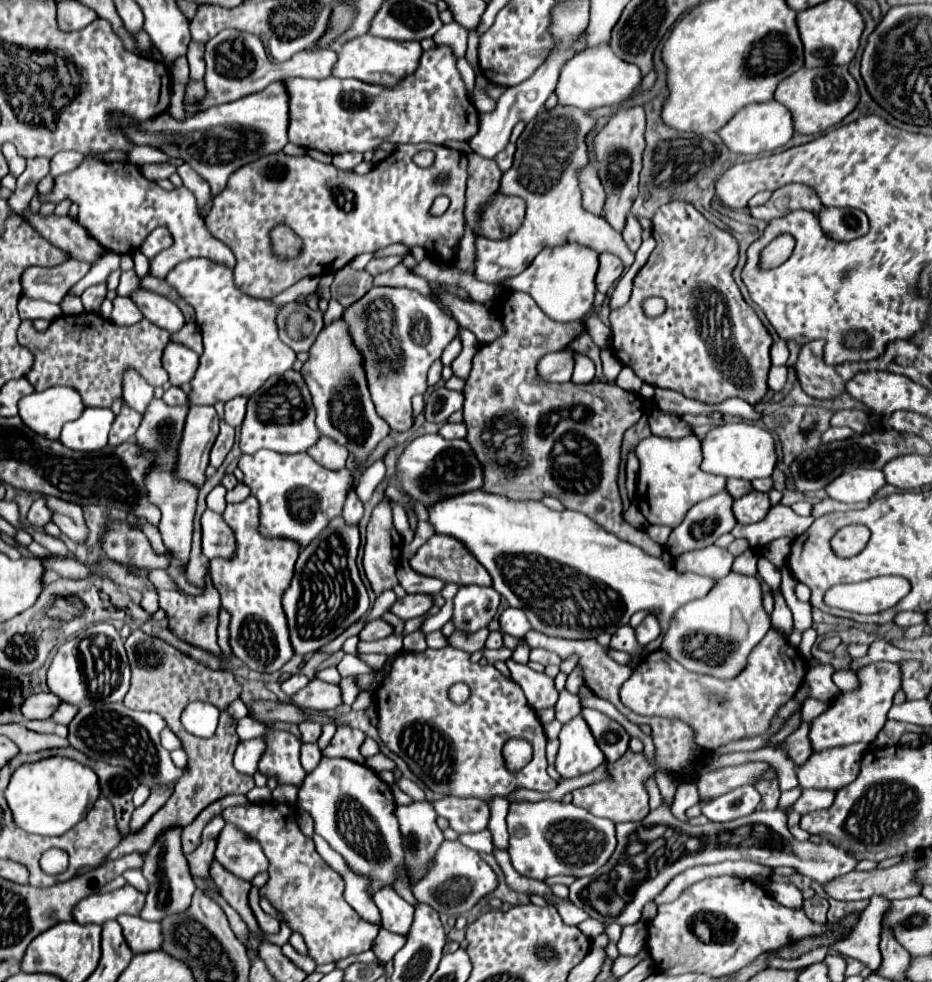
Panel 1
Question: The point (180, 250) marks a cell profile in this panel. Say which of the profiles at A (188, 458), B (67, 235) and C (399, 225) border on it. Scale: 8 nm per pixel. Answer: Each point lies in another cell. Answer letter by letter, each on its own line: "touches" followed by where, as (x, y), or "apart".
A: apart
B: touches (89, 234)
C: touches (220, 240)

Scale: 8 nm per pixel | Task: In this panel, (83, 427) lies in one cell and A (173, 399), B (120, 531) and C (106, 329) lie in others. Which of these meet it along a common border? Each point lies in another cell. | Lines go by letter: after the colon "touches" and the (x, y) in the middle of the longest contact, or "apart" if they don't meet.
A: apart
B: apart
C: touches (98, 407)

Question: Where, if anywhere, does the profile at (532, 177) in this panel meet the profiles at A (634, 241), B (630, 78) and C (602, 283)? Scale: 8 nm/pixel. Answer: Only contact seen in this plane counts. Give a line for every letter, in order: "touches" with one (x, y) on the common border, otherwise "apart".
A: touches (626, 244)
B: touches (573, 106)
C: touches (614, 255)

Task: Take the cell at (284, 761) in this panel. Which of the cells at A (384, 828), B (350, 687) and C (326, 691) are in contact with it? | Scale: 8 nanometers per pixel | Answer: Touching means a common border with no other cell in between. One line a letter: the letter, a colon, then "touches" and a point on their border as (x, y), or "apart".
A: touches (302, 781)
B: apart
C: apart

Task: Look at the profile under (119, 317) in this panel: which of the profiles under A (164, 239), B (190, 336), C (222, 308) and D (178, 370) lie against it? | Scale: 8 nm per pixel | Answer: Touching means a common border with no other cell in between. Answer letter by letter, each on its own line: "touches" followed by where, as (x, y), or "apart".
A: apart
B: apart
C: apart
D: apart

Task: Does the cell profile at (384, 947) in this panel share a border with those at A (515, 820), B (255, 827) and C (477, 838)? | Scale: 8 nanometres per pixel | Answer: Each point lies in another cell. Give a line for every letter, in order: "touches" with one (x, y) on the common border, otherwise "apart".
A: apart
B: touches (375, 938)
C: apart

